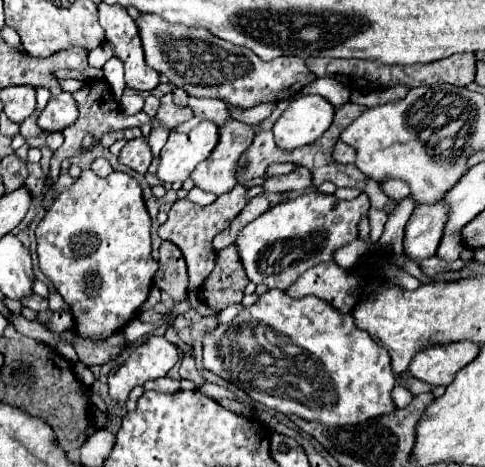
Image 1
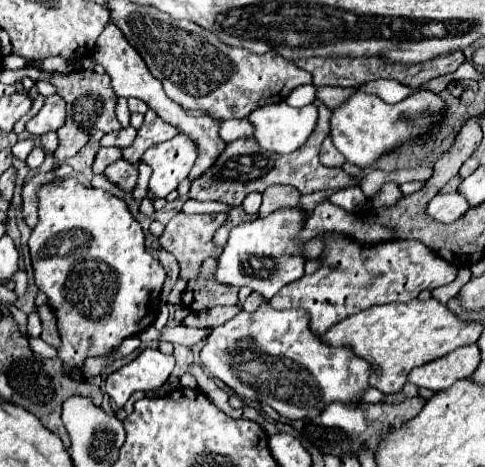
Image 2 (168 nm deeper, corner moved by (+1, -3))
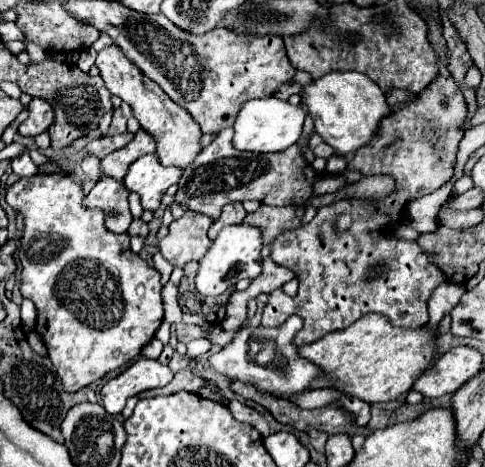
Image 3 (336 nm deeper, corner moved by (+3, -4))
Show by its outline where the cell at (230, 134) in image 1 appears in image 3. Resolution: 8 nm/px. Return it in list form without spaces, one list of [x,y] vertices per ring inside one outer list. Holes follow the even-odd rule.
[[[107,46],[105,50],[101,50],[97,54],[95,66],[99,68],[99,74],[105,82],[105,88],[111,94],[119,96],[123,102],[127,102],[131,106],[133,116],[139,120],[141,128],[149,136],[153,136],[153,140],[157,142],[155,154],[157,154],[157,158],[161,160],[163,166],[185,168],[197,158],[197,154],[201,150],[201,146],[199,146],[201,130],[197,128],[191,114],[187,110],[183,110],[181,106],[177,106],[173,100],[169,100],[169,96],[165,96],[165,92],[161,92],[161,88],[157,84],[153,84],[149,78],[145,78],[141,74],[141,70],[135,68],[133,62],[129,62],[125,58],[121,48]]]

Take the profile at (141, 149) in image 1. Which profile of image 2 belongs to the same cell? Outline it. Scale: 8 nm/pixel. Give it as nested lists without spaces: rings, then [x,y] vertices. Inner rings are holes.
[[[117,159],[115,163],[111,163],[107,169],[105,169],[105,175],[113,181],[113,183],[117,183],[119,187],[123,187],[123,189],[133,189],[135,187],[135,183],[137,183],[137,177],[139,177],[139,169],[137,169],[137,165],[133,165],[133,163],[127,163],[127,159]]]

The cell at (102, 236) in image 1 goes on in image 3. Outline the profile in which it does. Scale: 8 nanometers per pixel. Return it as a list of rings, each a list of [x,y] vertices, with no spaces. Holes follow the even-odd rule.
[[[59,172],[19,178],[5,194],[7,204],[23,216],[23,236],[19,240],[19,262],[23,270],[19,290],[23,298],[33,300],[37,306],[35,330],[45,342],[47,356],[67,392],[77,392],[137,358],[163,322],[163,286],[159,272],[131,252],[129,234],[105,230],[105,214],[83,208],[83,198],[81,186],[69,174]]]

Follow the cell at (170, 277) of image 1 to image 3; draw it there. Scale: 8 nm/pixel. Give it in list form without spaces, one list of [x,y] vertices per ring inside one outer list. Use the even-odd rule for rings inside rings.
[[[157,252],[157,254],[153,256],[153,266],[155,266],[155,270],[161,274],[161,284],[167,284],[169,276],[171,276],[171,270],[173,270],[171,262],[167,262],[167,260],[161,256],[161,252]]]

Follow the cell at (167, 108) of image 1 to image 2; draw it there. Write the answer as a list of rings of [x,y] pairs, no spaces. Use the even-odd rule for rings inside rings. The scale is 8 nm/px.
[[[149,109],[149,111],[145,113],[145,123],[143,123],[143,127],[139,129],[137,139],[135,139],[127,149],[123,149],[123,157],[125,157],[127,161],[131,161],[131,163],[137,163],[137,161],[141,159],[141,155],[143,155],[149,147],[153,147],[153,145],[157,145],[157,143],[163,143],[163,141],[167,141],[167,139],[173,139],[177,133],[179,133],[177,127],[169,127],[169,123],[163,123],[163,119],[159,119],[159,117],[155,115],[155,111]]]

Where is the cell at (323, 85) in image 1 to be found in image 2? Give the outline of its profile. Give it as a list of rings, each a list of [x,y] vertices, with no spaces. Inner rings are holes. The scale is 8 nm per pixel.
[[[301,85],[297,89],[291,91],[291,95],[287,97],[287,103],[289,105],[295,105],[295,107],[303,107],[315,103],[317,101],[317,87],[315,85]]]

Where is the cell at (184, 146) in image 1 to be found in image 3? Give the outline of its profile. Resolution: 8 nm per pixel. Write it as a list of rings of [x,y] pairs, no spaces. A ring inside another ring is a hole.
[[[145,154],[129,166],[123,184],[129,192],[141,196],[143,210],[155,212],[161,204],[163,194],[171,184],[177,184],[181,168],[165,168],[159,164],[155,154]]]

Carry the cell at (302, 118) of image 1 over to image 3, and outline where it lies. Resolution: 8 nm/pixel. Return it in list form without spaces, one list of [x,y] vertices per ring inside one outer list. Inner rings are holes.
[[[275,96],[253,98],[247,104],[243,104],[237,114],[237,120],[233,124],[235,130],[233,146],[237,150],[247,150],[247,152],[281,152],[299,140],[303,130],[303,120],[305,120],[305,110],[301,106],[291,106],[289,102],[283,102]]]

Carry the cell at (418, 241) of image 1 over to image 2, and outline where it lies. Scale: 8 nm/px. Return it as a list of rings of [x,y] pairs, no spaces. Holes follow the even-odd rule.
[[[437,193],[425,207],[425,215],[437,223],[453,223],[467,209],[469,203],[459,193]]]

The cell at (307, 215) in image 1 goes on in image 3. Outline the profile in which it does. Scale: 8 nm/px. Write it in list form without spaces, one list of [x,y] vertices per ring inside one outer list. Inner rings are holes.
[[[235,224],[223,228],[219,236],[213,240],[207,254],[199,260],[199,270],[195,276],[195,288],[203,296],[219,296],[229,286],[237,284],[241,278],[257,278],[261,274],[261,230],[255,226]]]

